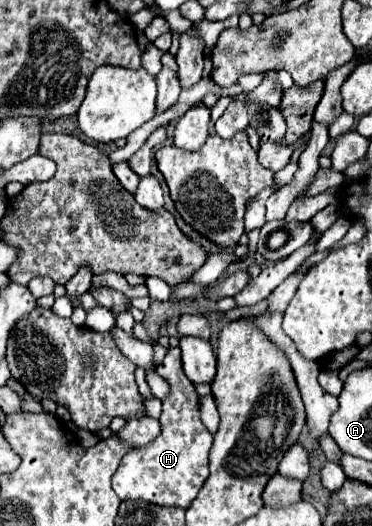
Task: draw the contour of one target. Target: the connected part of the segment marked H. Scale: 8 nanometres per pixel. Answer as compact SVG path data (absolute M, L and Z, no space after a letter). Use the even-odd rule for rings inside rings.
M172 347L166 353L164 361L156 367L156 373L170 385L170 393L162 401L160 435L148 445L126 453L122 465L112 477L112 489L122 501L140 499L152 505L186 509L208 479L208 451L212 447L214 437L200 421L200 397L182 371L178 347Z

